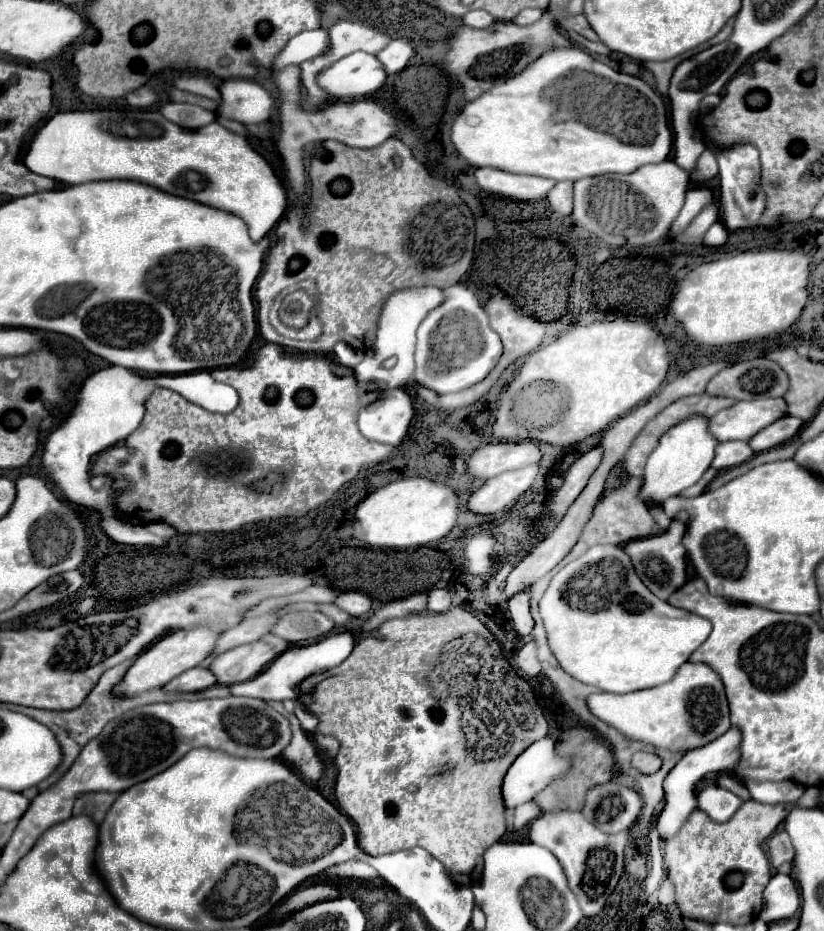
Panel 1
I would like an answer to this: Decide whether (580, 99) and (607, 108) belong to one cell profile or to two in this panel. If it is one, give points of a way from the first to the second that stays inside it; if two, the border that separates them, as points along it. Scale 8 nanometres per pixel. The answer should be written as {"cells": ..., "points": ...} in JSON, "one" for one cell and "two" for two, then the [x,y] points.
{"cells":"one","points":[[597,99]]}

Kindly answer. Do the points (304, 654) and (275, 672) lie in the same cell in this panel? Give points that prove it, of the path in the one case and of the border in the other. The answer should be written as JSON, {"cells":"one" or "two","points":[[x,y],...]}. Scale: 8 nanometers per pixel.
{"cells":"one","points":[[290,669]]}

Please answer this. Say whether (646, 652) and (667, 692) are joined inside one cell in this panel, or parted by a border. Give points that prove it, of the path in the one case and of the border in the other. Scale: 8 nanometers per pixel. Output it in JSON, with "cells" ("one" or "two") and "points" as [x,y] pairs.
{"cells":"two","points":[[610,693],[631,693],[632,691],[651,689],[652,687],[662,685],[662,683],[667,683],[678,672],[678,669],[689,660]]}

